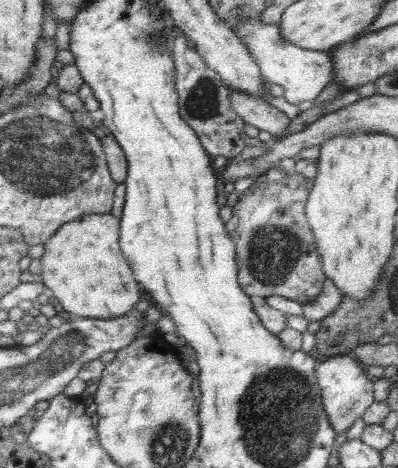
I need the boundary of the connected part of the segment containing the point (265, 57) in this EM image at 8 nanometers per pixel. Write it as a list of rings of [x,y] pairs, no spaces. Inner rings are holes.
[[[245,19],[237,26],[235,33],[249,46],[250,53],[257,59],[265,80],[284,88],[284,97],[291,104],[301,104],[306,100],[314,101],[319,93],[332,80],[334,62],[330,51],[304,49],[282,37],[277,25],[264,23],[262,19]]]

